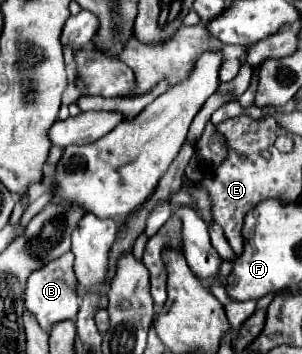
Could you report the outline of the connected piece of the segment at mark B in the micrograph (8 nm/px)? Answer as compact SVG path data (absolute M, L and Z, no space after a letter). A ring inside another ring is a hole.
M71 251L60 256L58 259L53 260L42 266L38 270L32 272L32 276L28 278L26 284L26 292L24 292L24 302L26 308L30 312L34 312L38 324L48 332L56 322L62 320L70 320L76 316L78 306L80 306L80 296L76 294L78 282L74 278L74 255Z

